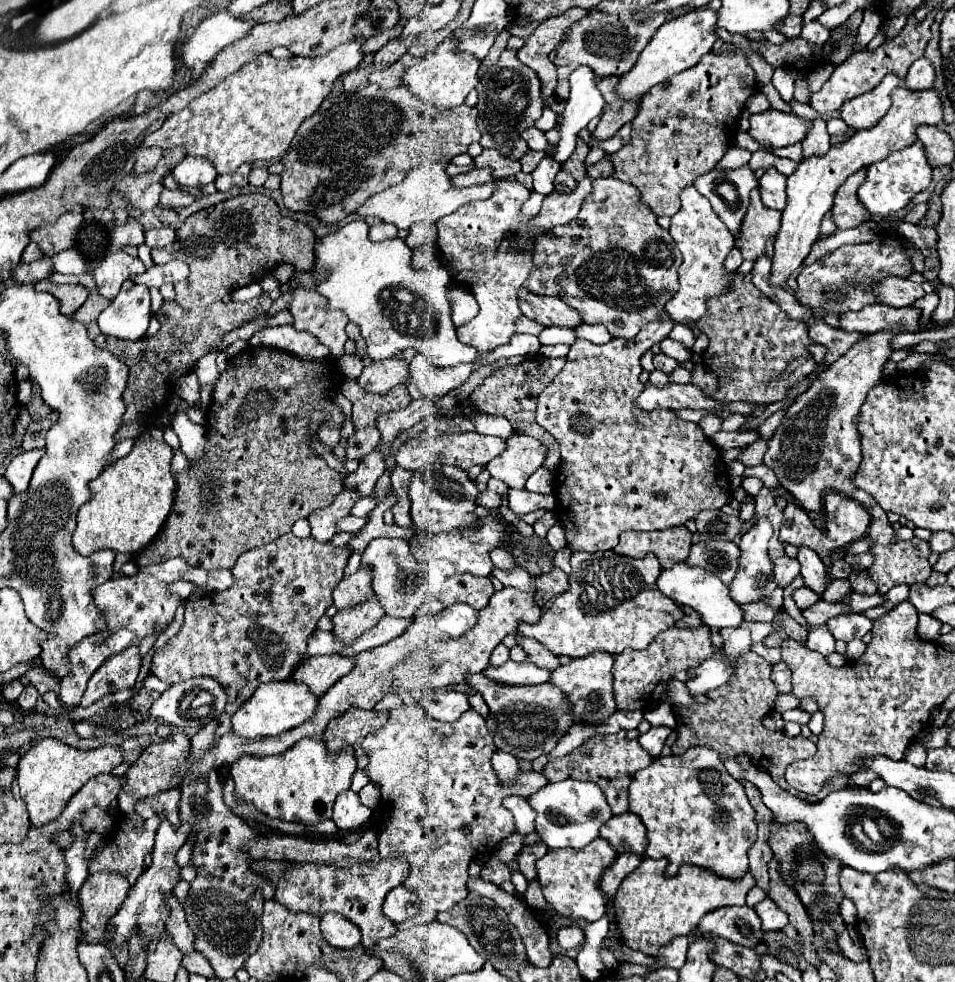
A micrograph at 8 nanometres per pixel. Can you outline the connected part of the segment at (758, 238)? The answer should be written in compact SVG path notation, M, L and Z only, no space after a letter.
M754 188L750 192L750 208L742 222L736 248L742 252L746 260L756 260L758 256L764 254L764 244L768 236L776 236L778 230L780 230L780 212L766 210L766 206L762 206L760 190Z

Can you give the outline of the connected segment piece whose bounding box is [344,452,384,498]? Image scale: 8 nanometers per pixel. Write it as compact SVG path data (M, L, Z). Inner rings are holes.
M370 452L358 466L356 472L348 474L344 480L346 490L354 490L360 498L370 496L376 480L384 474L384 458L380 452Z

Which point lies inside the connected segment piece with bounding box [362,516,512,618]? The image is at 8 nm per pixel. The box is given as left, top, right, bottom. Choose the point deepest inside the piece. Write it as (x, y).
(408, 589)

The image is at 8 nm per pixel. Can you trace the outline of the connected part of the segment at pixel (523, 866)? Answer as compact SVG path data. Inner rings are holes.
M536 842L532 846L524 846L518 854L518 870L526 876L526 880L536 880L536 860L540 860L548 852L544 842Z

